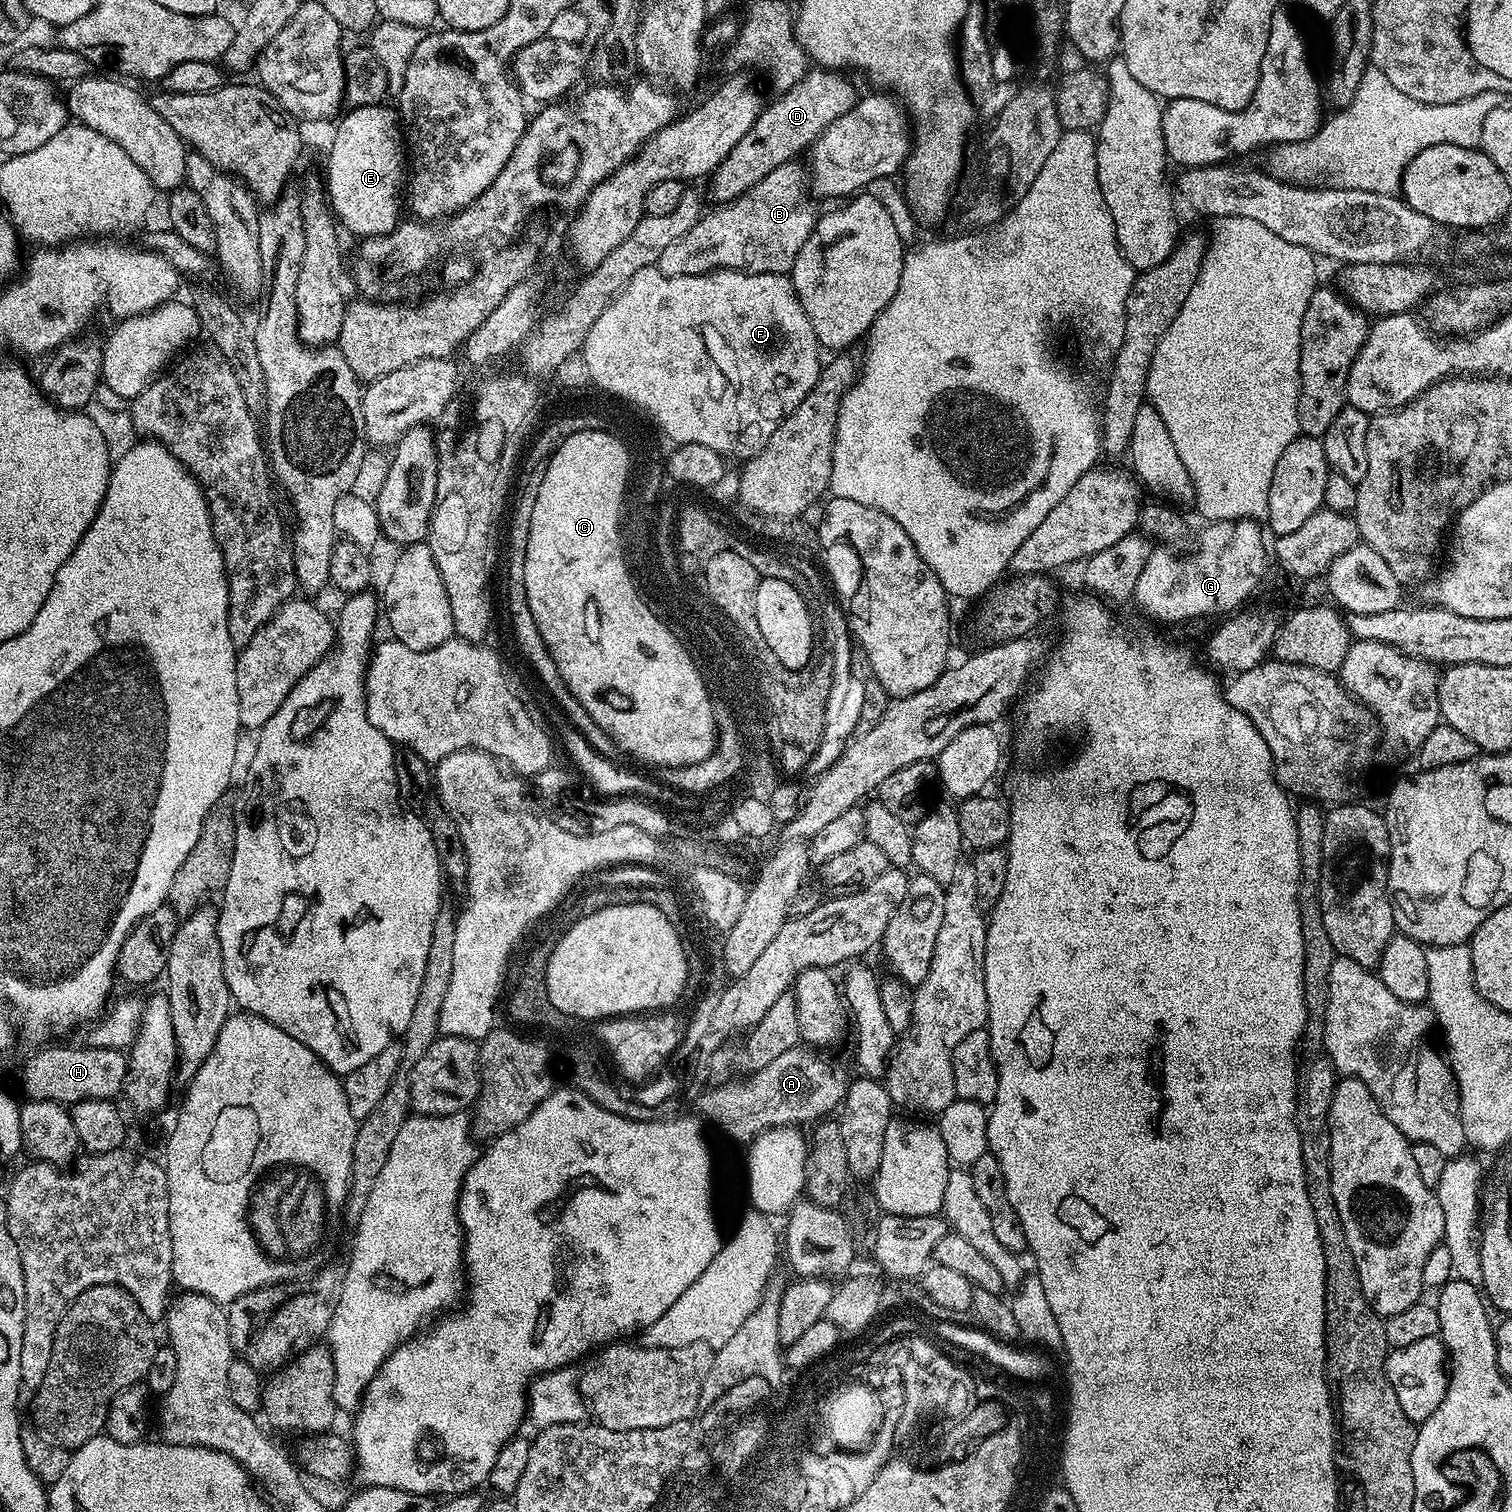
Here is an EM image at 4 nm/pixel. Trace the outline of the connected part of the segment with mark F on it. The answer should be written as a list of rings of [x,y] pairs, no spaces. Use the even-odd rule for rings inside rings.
[[[653,266],[646,270],[638,270],[638,274],[634,274],[628,285],[612,299],[610,306],[602,310],[598,322],[590,326],[588,337],[584,339],[582,365],[606,388],[640,400],[641,404],[647,404],[660,423],[664,424],[664,428],[667,428],[677,440],[697,440],[705,446],[710,446],[710,450],[719,452],[729,461],[747,462],[764,450],[766,442],[770,442],[770,434],[774,434],[774,430],[782,426],[782,422],[798,406],[798,402],[802,402],[802,398],[810,394],[810,390],[820,377],[822,367],[820,355],[822,349],[810,326],[810,318],[806,318],[800,299],[797,298],[792,281],[787,275],[774,272],[717,270],[707,272],[704,276],[670,278]]]

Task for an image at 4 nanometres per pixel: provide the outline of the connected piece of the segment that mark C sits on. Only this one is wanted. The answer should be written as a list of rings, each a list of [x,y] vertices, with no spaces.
[[[578,434],[576,440],[563,442],[560,456],[552,460],[552,468],[546,473],[544,488],[538,490],[536,500],[536,516],[534,527],[530,529],[528,559],[528,591],[526,598],[530,606],[530,614],[534,614],[534,622],[538,622],[538,630],[542,634],[542,642],[550,650],[550,658],[558,666],[558,674],[562,674],[562,682],[582,702],[586,714],[606,730],[608,737],[616,743],[621,753],[629,752],[636,760],[644,764],[657,764],[664,770],[684,767],[687,764],[698,764],[710,756],[716,749],[717,730],[713,699],[706,687],[698,667],[689,656],[680,656],[680,648],[672,648],[672,640],[664,640],[664,632],[656,632],[656,624],[648,624],[648,616],[640,616],[640,600],[632,600],[632,592],[624,592],[624,584],[616,584],[616,503],[624,488],[624,467],[628,458],[628,447],[619,448],[616,440],[608,440],[606,434]]]

